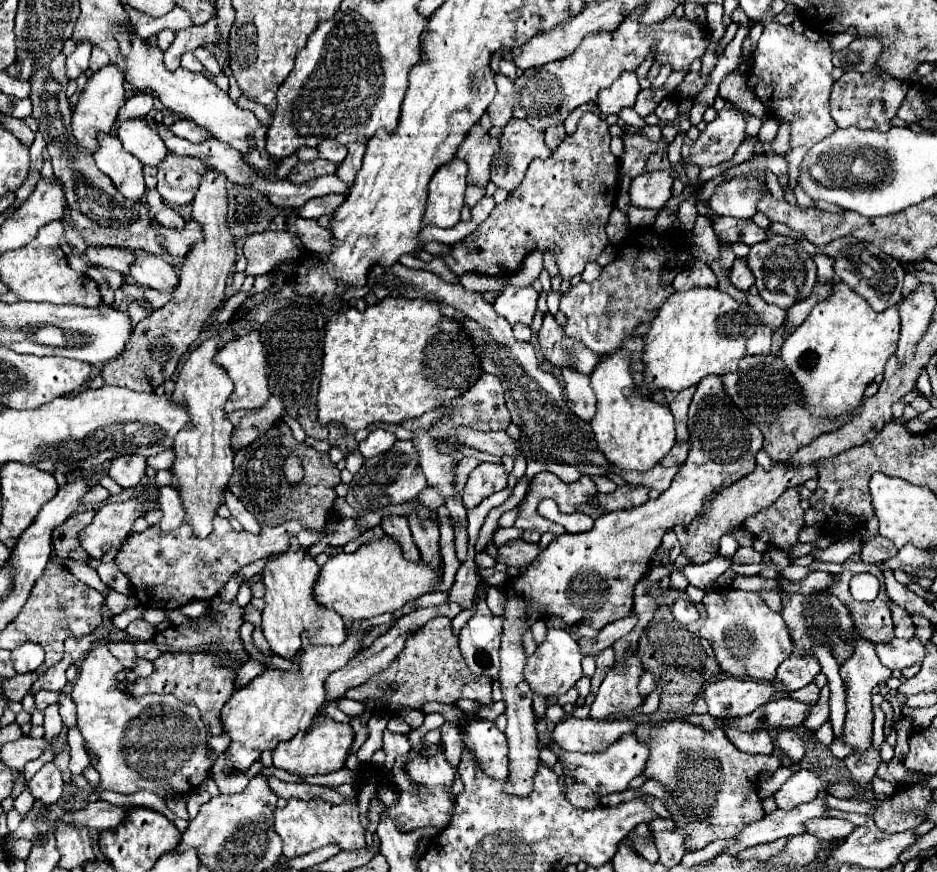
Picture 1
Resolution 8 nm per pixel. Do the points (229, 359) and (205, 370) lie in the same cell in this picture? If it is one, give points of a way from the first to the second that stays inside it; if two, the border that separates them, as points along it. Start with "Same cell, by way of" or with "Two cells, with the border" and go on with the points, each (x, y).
Two cells, with the border (221, 345), (214, 357), (214, 363), (223, 367), (223, 370), (226, 370), (226, 373), (233, 381), (232, 394), (224, 406)

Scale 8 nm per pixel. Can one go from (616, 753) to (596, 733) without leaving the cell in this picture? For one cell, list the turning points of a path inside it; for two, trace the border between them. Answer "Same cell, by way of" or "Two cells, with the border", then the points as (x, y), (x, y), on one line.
Two cells, with the border (551, 743), (555, 743), (559, 748), (562, 748), (562, 751), (597, 753), (604, 751), (612, 743), (618, 742), (624, 735), (633, 734), (636, 731)

